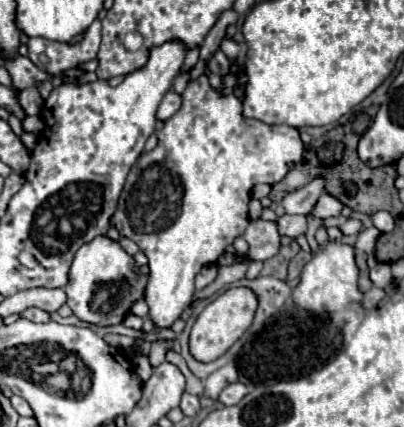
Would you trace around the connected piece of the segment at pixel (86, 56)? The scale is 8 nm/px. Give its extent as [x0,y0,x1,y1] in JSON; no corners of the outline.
[28,19,102,75]

